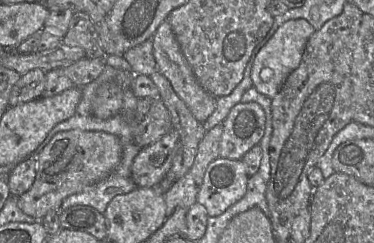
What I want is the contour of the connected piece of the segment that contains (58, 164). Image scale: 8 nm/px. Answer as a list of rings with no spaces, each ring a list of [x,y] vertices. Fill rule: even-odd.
[[[71,130],[59,132],[37,155],[37,172],[31,188],[16,198],[18,207],[42,222],[51,210],[60,210],[63,200],[105,179],[118,166],[122,144],[113,134],[101,131]]]

